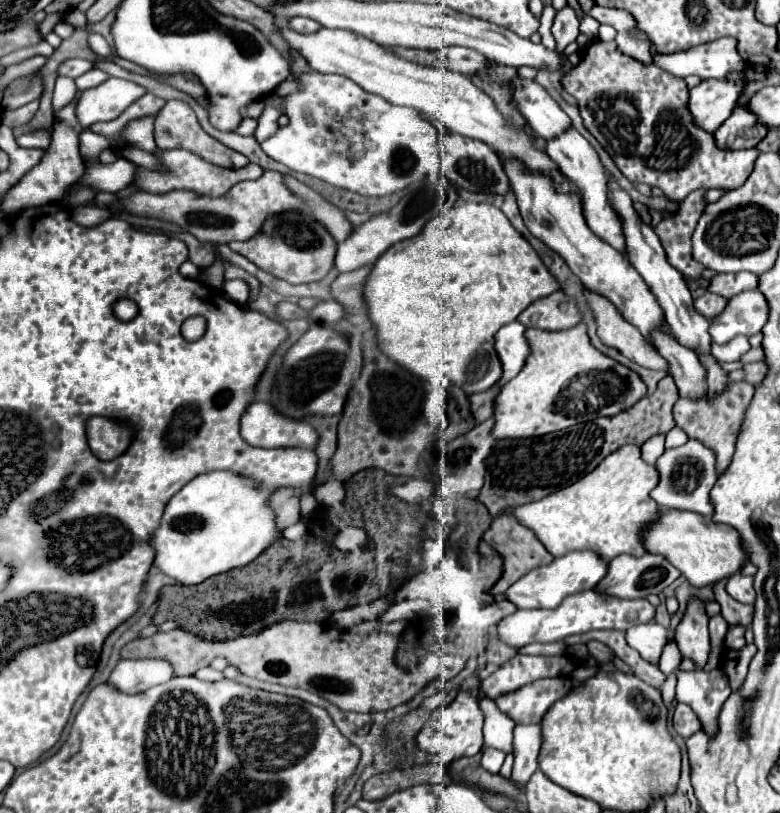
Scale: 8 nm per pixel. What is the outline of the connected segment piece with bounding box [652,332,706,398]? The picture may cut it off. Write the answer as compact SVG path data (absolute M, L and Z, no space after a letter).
M656 332L652 342L656 344L656 350L668 360L670 374L676 380L680 396L702 396L706 392L706 372L698 356L692 350L680 346L668 332Z

